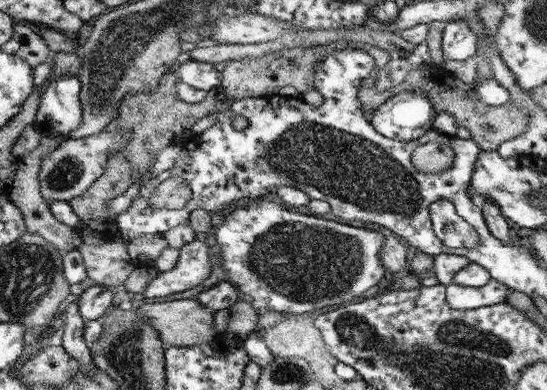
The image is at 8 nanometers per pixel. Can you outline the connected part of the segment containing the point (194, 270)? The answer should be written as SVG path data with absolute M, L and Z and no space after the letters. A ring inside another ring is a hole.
M195 238L179 250L176 266L158 273L142 293L148 298L158 298L158 296L168 296L168 294L196 288L200 282L204 282L210 276L211 266L214 266L216 260L214 254L211 256L210 248ZM211 256L212 262L210 262Z

